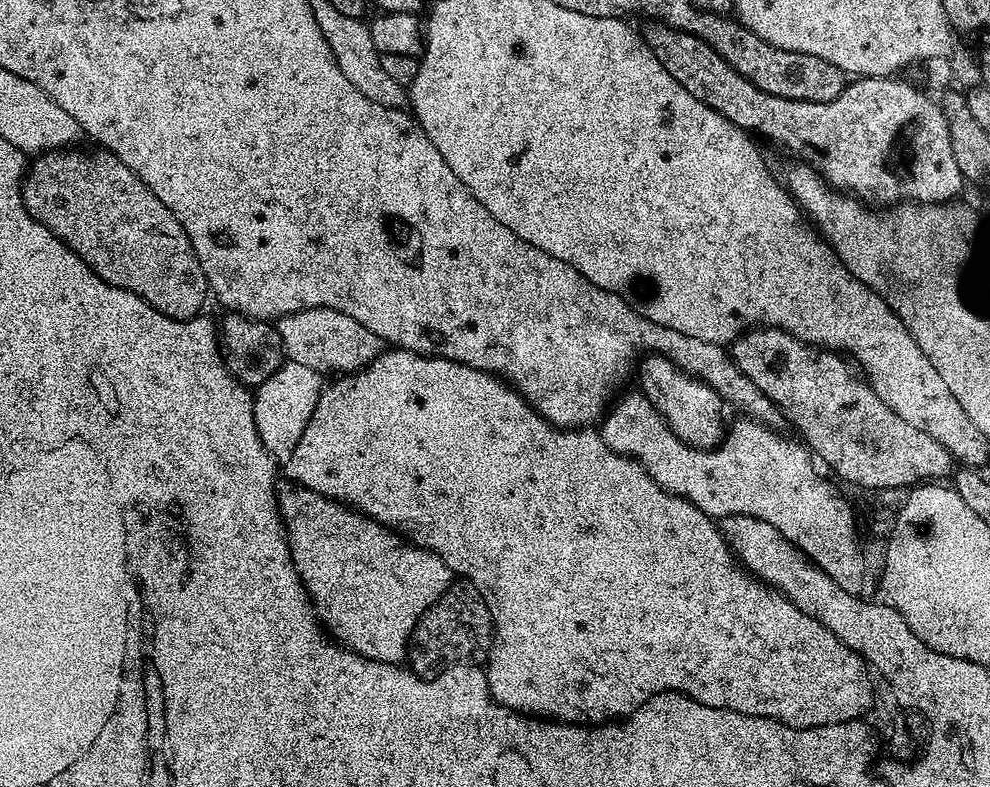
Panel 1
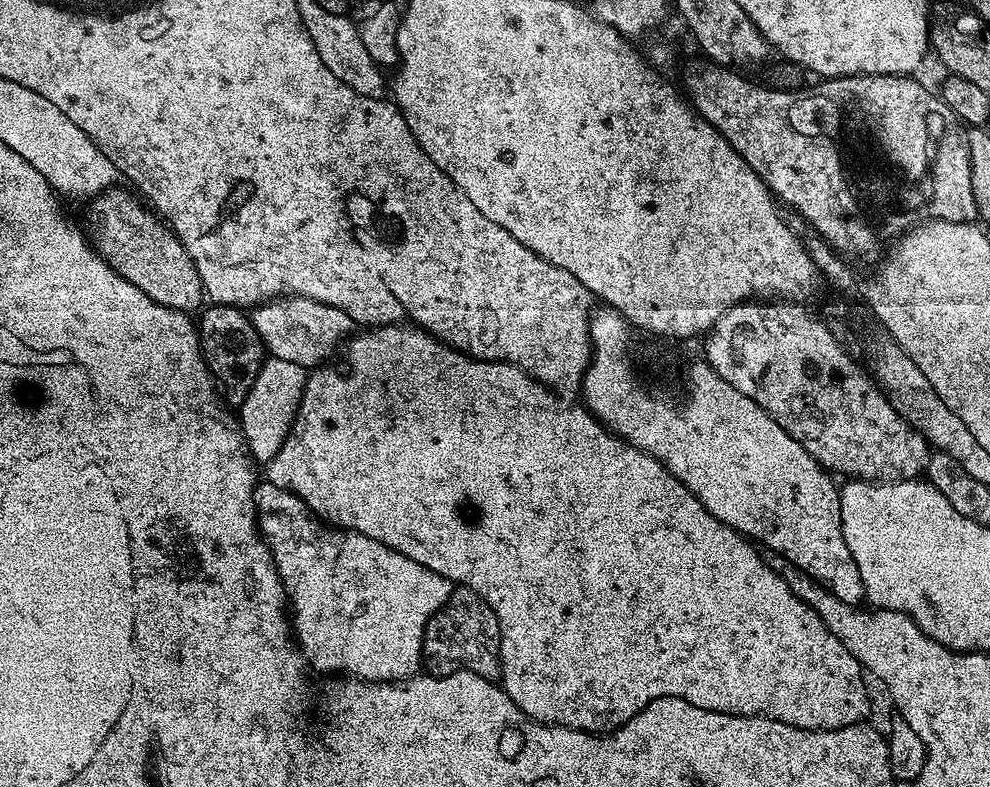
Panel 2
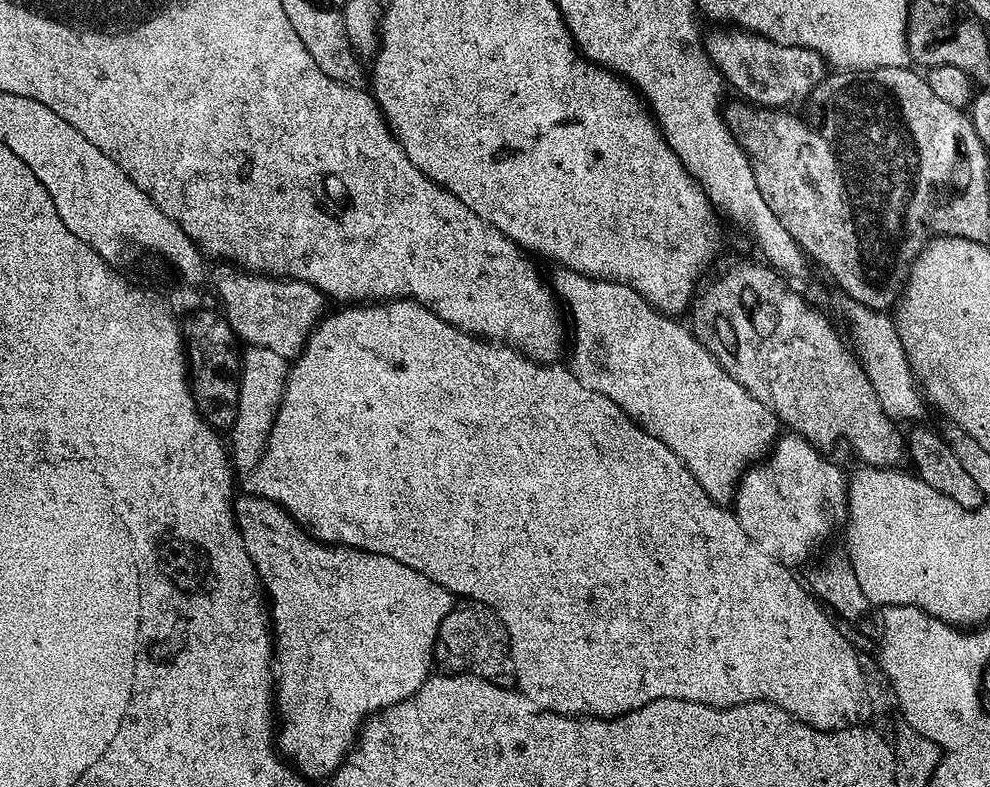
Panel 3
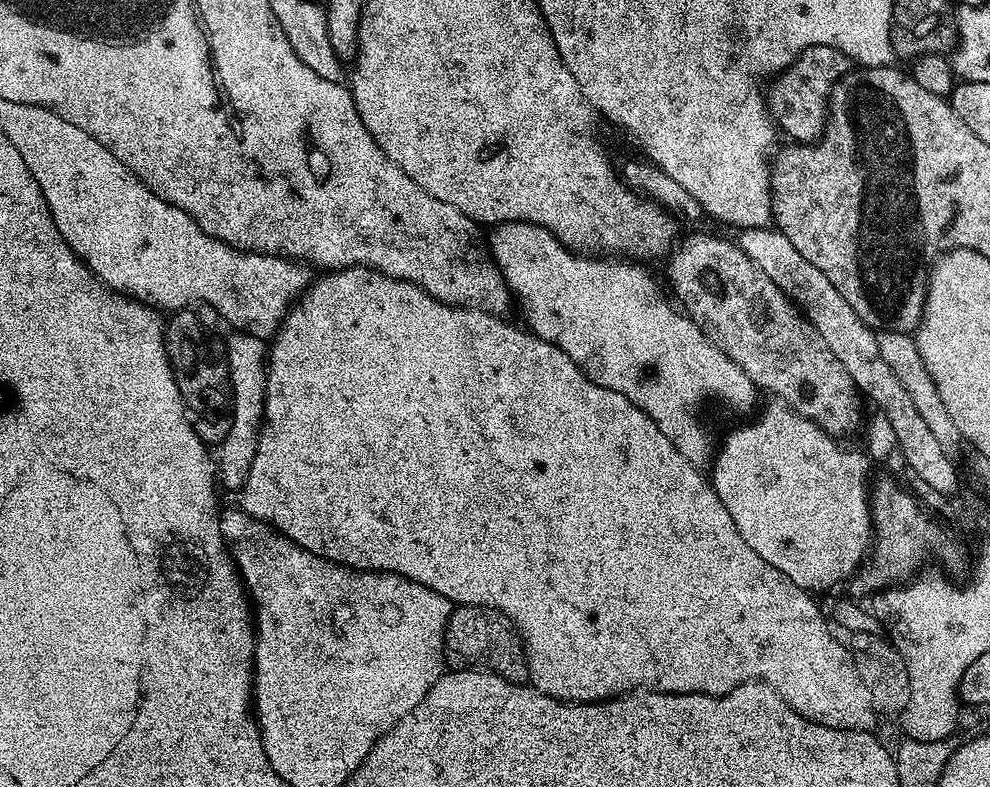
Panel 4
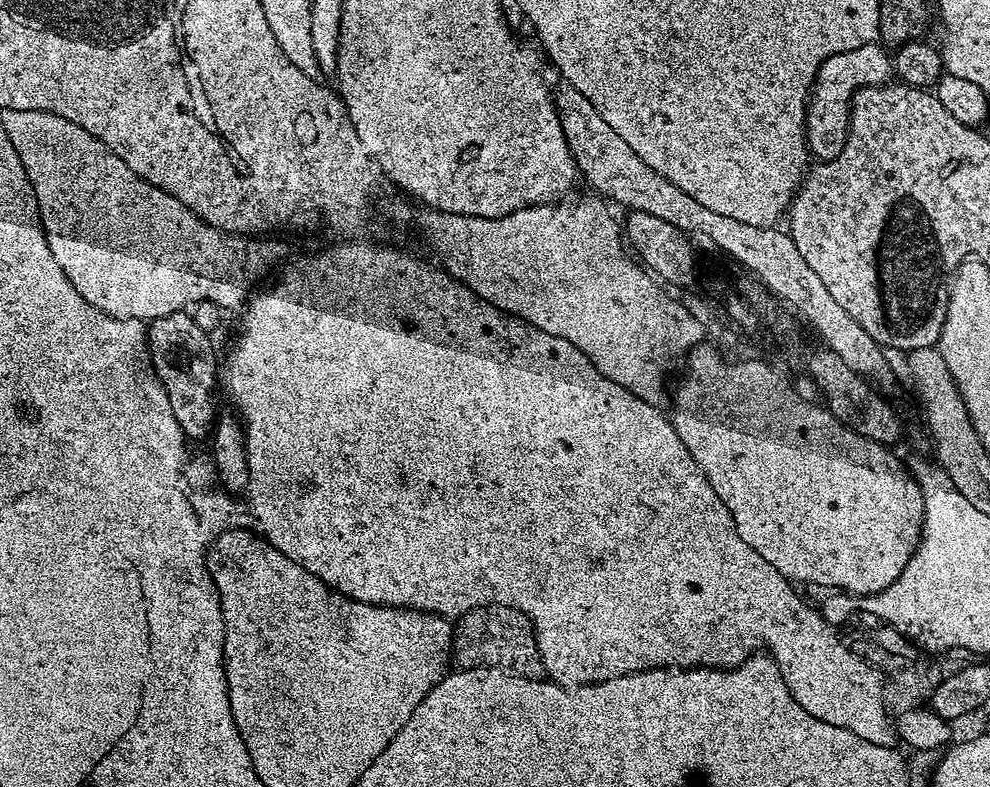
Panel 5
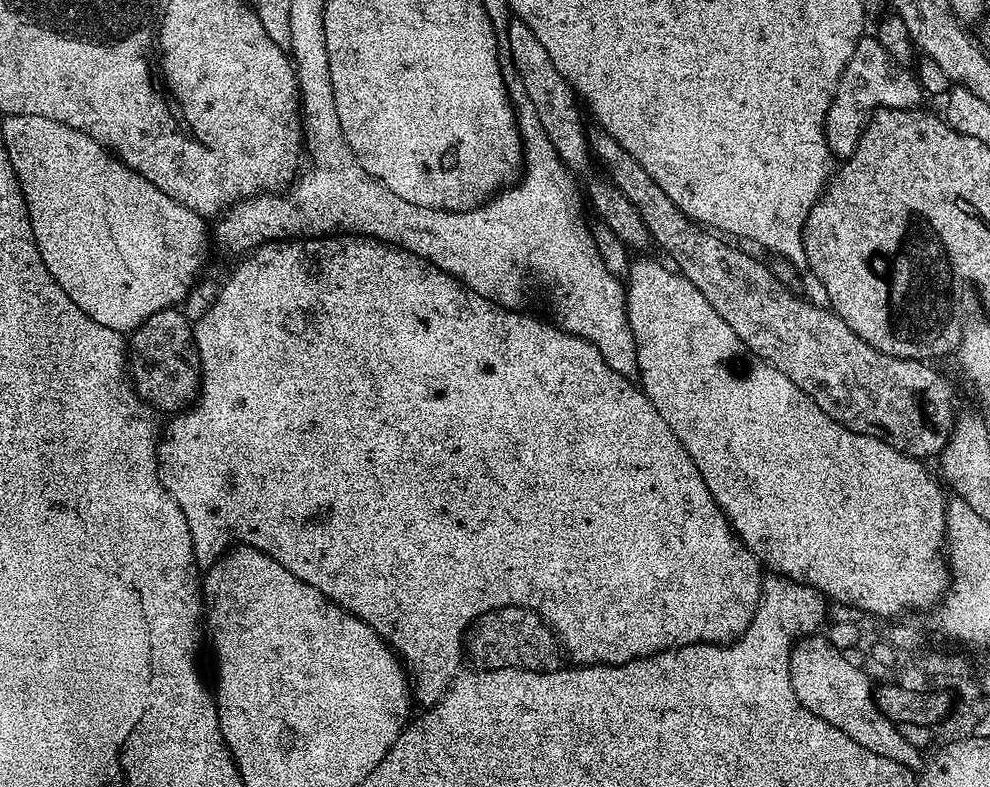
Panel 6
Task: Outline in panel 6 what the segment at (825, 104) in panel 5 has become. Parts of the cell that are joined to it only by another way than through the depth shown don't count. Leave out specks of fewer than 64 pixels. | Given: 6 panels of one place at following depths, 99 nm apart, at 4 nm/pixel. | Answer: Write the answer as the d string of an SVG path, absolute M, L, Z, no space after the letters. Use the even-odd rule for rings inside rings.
M875 35L861 36L846 70L840 76L836 97L826 114L824 133L833 157L843 162L850 158L850 154L854 154L872 113L879 112L881 108L920 108L920 96L922 97L922 89L913 69L894 62L894 58L882 50Z

